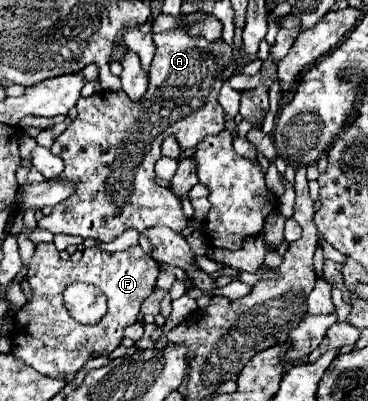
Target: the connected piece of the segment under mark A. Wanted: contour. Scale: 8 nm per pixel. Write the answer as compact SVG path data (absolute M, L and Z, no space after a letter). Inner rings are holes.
M166 30L154 34L152 38L156 44L156 54L150 64L148 90L142 100L132 102L126 94L110 90L100 90L88 98L78 100L78 118L52 144L52 152L64 160L64 170L58 180L74 182L76 190L74 196L56 204L52 208L52 214L44 216L38 222L38 228L50 230L52 234L72 234L110 242L128 228L144 232L150 226L162 224L172 228L174 232L182 232L188 226L180 200L168 188L158 188L154 184L154 164L160 158L160 146L164 138L182 132L174 128L188 128L188 134L192 138L190 146L196 146L208 134L218 134L224 130L224 110L218 104L218 92L224 84L222 72L232 60L232 52L224 42L218 42L214 46L204 38L194 38L190 34L186 36L184 30Z

